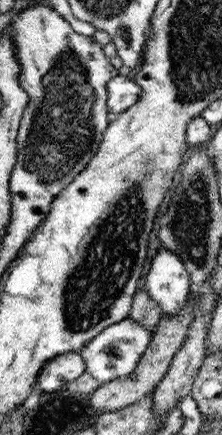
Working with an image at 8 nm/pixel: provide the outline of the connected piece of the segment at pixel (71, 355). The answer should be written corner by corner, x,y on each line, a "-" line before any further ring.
67,351
57,355
43,367
37,379
37,389
46,393
58,391
62,385
78,379
86,371
87,363
84,358
78,352

